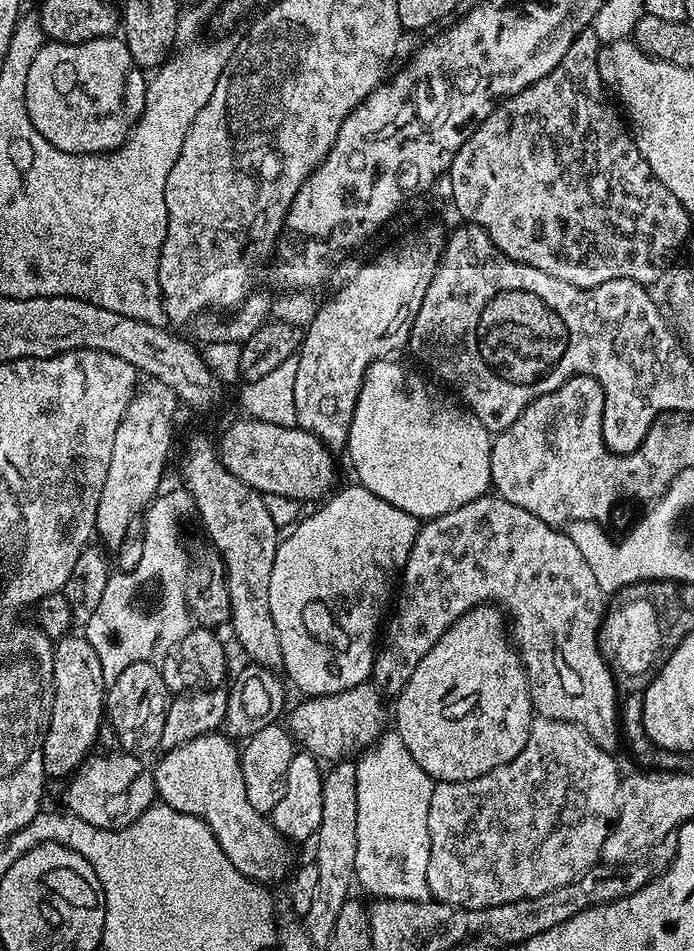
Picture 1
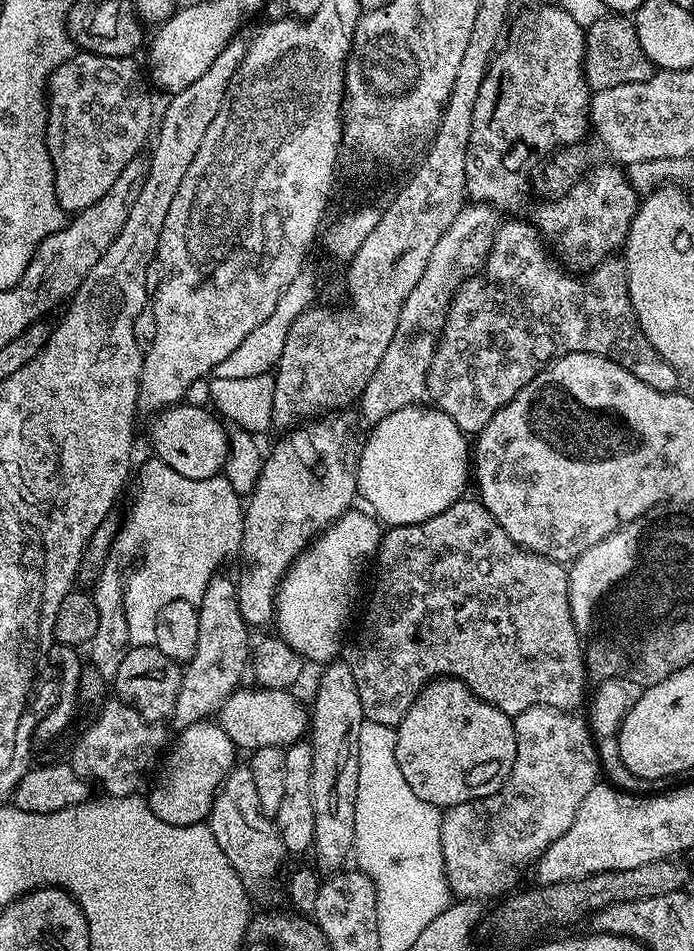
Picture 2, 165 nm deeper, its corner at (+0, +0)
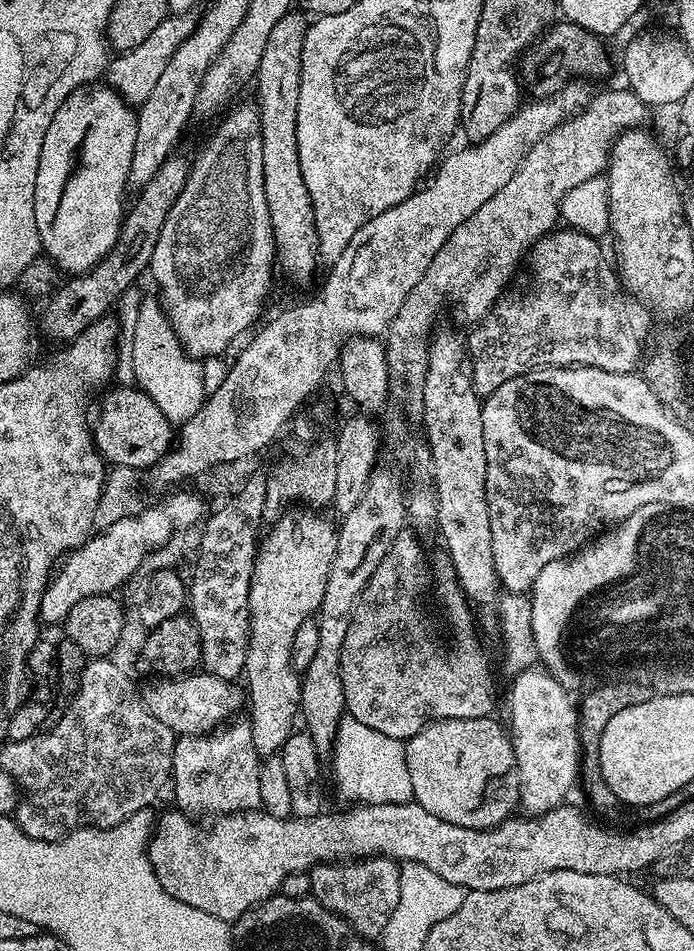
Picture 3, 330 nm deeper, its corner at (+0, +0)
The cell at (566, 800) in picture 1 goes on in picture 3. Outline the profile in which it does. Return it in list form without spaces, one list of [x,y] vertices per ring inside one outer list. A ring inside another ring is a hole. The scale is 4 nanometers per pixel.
[[[533,666],[515,673],[512,693],[508,696],[508,716],[512,719],[511,731],[514,733],[516,750],[516,769],[520,771],[520,803],[519,807],[527,815],[540,816],[551,808],[559,808],[565,803],[568,791],[578,784],[580,774],[580,739],[578,726],[580,714],[578,705],[568,692],[550,673]]]

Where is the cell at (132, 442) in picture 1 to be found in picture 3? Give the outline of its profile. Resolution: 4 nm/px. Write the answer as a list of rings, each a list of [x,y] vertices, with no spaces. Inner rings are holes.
[[[248,104],[234,108],[223,117],[225,120],[213,134],[212,141],[191,165],[186,186],[182,194],[178,194],[178,202],[174,202],[166,226],[162,226],[162,234],[158,234],[158,246],[154,246],[150,265],[150,276],[160,287],[158,296],[164,315],[172,324],[181,346],[197,358],[224,354],[228,344],[234,343],[261,319],[260,311],[268,300],[272,268],[274,272],[276,264],[262,172],[260,114],[253,105],[252,108]]]

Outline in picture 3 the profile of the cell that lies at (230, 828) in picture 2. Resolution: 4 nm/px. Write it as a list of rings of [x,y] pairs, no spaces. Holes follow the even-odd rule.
[[[247,719],[231,722],[202,736],[181,736],[172,755],[171,791],[176,791],[175,807],[193,818],[215,818],[230,812],[250,812],[260,808],[258,774],[260,755],[254,750]]]

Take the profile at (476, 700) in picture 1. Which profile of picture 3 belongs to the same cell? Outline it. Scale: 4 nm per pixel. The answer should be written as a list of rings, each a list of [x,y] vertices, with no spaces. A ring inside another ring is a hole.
[[[483,716],[434,720],[414,734],[404,744],[412,800],[454,826],[496,828],[503,824],[520,803],[514,740],[506,728],[505,732],[496,718]]]

